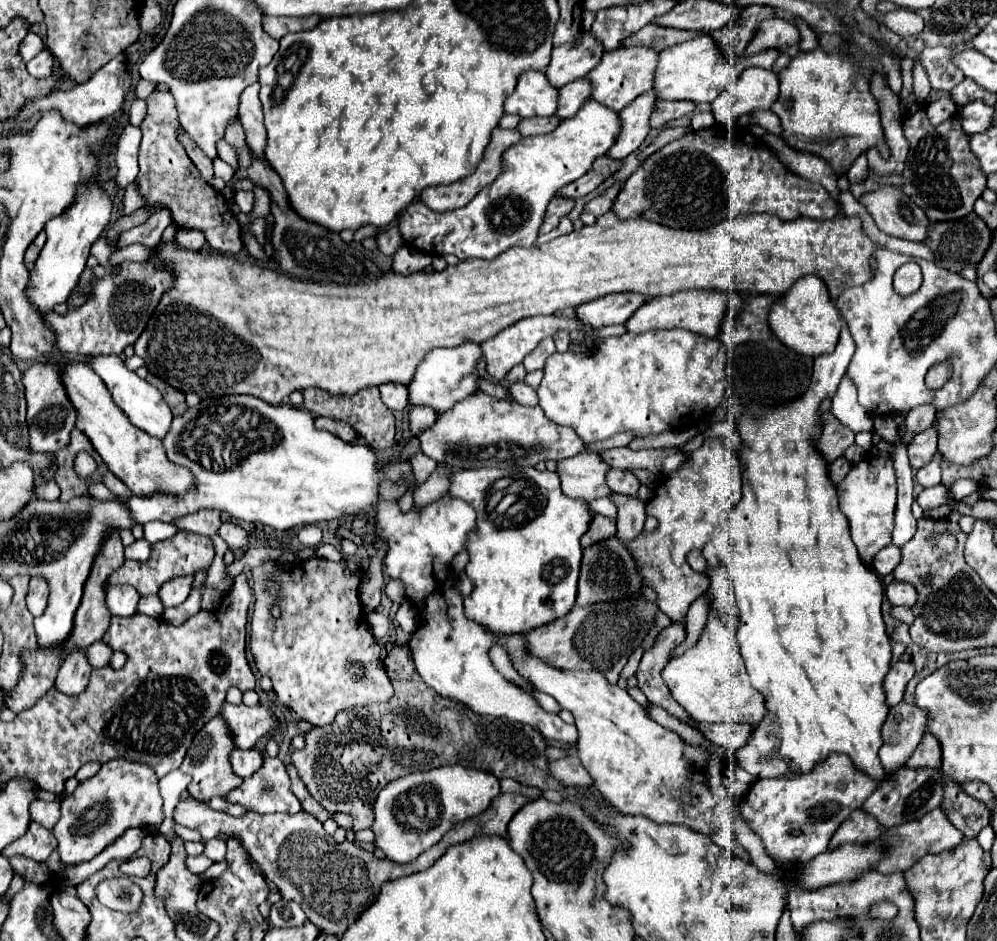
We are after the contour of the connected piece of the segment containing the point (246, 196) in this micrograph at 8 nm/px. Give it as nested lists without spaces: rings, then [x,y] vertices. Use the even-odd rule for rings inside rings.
[[[236,191],[234,193],[234,203],[240,207],[242,213],[250,213],[252,211],[252,203],[254,203],[252,191]]]

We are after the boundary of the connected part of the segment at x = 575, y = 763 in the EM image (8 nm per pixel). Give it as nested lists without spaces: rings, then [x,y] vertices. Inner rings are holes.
[[[576,749],[570,751],[568,759],[560,759],[560,761],[552,761],[550,763],[550,771],[556,779],[560,779],[564,785],[580,785],[580,787],[594,787],[594,779],[592,775],[580,765],[578,757],[576,757]]]

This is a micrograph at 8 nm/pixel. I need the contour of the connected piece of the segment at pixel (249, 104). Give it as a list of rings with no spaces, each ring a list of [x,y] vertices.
[[[248,85],[242,95],[240,95],[240,107],[238,107],[238,121],[242,123],[246,131],[246,143],[248,147],[262,157],[264,145],[266,145],[266,133],[264,133],[264,123],[262,123],[262,103],[258,97],[260,85]]]

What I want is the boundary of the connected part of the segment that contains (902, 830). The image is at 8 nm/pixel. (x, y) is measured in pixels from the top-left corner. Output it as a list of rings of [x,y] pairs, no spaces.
[[[942,807],[934,809],[932,813],[926,813],[922,819],[908,821],[908,823],[900,825],[896,829],[890,829],[886,833],[888,857],[884,857],[884,861],[876,867],[876,871],[880,871],[880,873],[896,873],[896,871],[904,873],[928,853],[942,853],[942,851],[956,849],[956,845],[960,845],[962,839],[964,839],[964,835],[950,823],[946,811]]]

